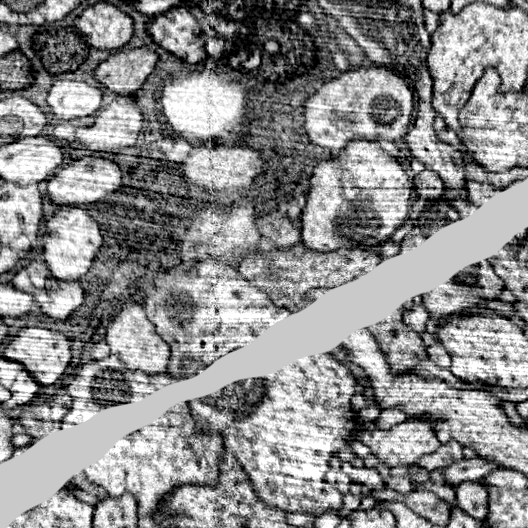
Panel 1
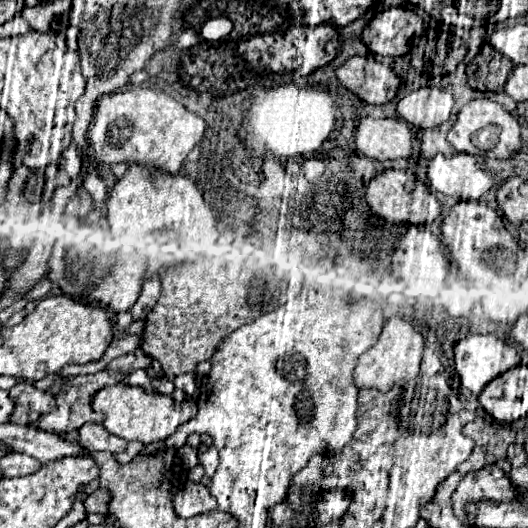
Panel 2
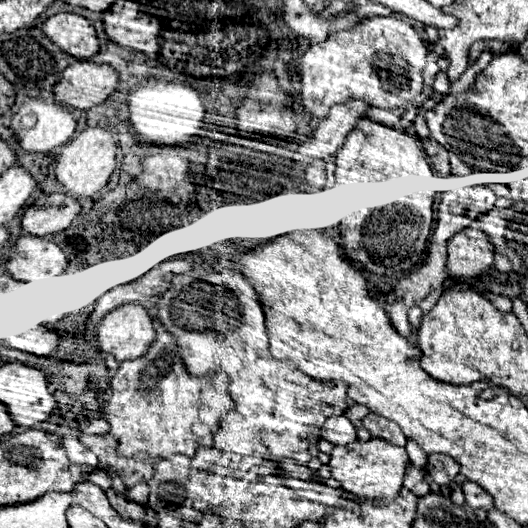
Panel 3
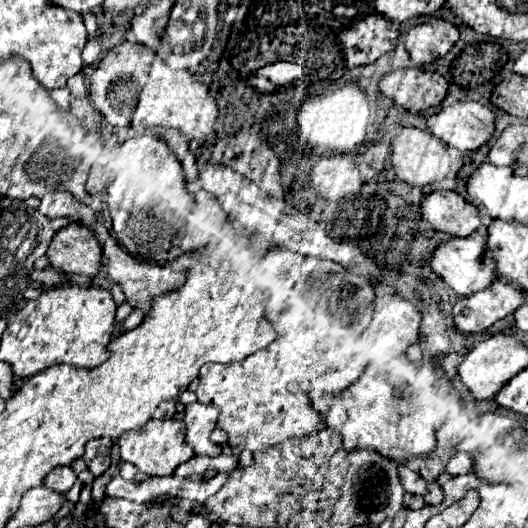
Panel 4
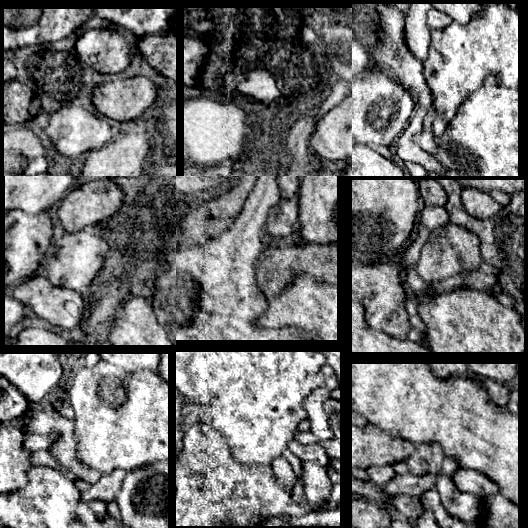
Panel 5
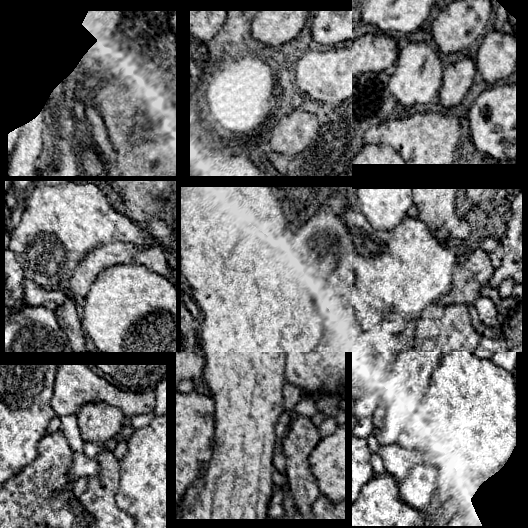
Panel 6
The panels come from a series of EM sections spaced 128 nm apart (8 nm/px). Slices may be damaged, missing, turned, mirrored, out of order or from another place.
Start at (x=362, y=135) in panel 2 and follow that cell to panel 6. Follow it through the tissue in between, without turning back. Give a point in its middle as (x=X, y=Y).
(x=325, y=76)

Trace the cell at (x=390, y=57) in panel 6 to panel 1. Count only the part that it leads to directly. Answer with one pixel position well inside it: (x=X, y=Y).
(x=89, y=177)

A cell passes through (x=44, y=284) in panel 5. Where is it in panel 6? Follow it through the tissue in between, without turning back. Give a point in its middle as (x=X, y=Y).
(x=460, y=79)

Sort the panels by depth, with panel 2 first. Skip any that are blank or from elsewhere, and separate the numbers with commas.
2, 1, 5, 4, 3, 6

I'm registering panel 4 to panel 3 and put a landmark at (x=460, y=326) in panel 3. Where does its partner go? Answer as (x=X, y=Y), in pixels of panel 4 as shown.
(x=81, y=308)

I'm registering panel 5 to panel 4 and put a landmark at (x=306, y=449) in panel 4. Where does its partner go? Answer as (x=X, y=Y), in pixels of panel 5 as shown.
(x=215, y=441)

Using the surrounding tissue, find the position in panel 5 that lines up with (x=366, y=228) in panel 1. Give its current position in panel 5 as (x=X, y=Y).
(x=368, y=241)

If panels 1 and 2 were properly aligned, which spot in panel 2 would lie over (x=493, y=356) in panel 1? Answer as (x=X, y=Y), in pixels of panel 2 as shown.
(x=57, y=336)

